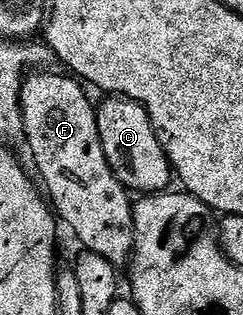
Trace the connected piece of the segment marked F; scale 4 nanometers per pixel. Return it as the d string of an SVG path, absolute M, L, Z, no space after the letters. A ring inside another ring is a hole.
M54 71L31 72L22 83L22 122L26 131L24 145L30 148L30 157L38 168L37 180L53 212L65 228L67 225L74 232L75 239L82 244L81 248L85 252L104 255L104 259L108 259L108 263L115 267L125 266L134 256L134 207L131 194L122 186L120 179L116 179L104 155L96 105L90 102L86 94L87 86L73 75L50 72Z

